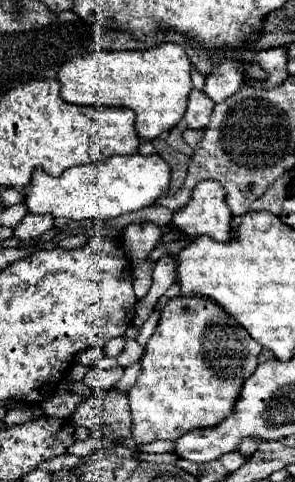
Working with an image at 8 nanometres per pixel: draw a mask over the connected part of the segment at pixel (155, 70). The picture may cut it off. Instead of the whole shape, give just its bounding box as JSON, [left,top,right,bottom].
[58,42,192,140]

